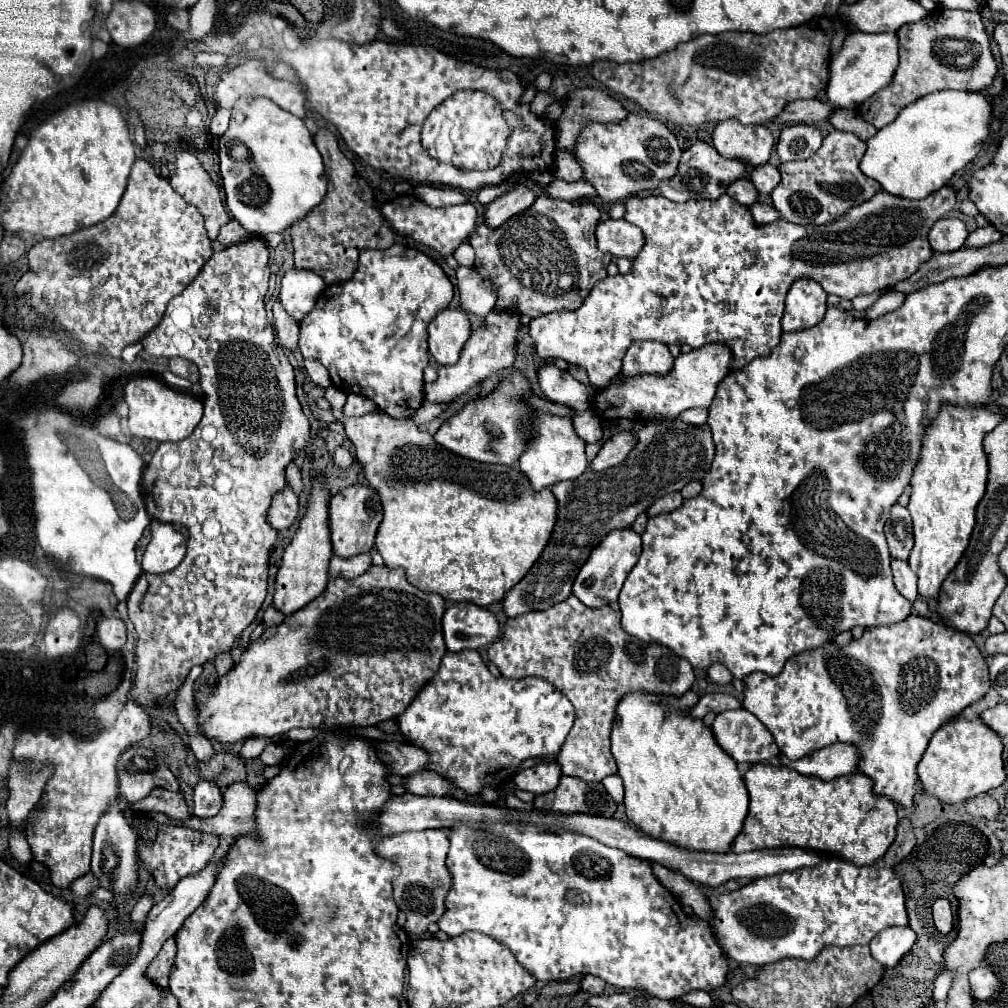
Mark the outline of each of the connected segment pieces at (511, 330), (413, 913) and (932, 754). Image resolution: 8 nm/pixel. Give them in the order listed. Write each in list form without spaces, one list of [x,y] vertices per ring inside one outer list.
[[[493,311],[485,319],[485,327],[471,333],[469,341],[461,351],[461,359],[455,365],[439,367],[437,379],[433,383],[425,383],[423,387],[423,405],[425,403],[451,403],[459,395],[467,393],[473,385],[489,377],[491,373],[511,367],[515,359],[515,333],[519,327],[519,315],[515,311]]]
[[[427,829],[419,833],[397,833],[383,837],[377,843],[377,853],[395,861],[401,867],[401,875],[393,879],[397,907],[407,915],[405,929],[415,937],[423,939],[429,923],[441,919],[445,911],[445,895],[451,887],[449,867],[445,863],[449,851],[449,839],[444,829]]]
[[[981,719],[949,721],[935,731],[923,759],[917,765],[919,783],[925,793],[937,797],[945,805],[963,803],[999,787],[1005,781],[1001,751],[1001,737],[993,733]]]

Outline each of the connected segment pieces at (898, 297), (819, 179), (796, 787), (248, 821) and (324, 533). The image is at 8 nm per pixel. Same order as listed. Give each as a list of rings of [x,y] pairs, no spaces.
[[[885,291],[879,295],[877,303],[873,307],[869,307],[869,311],[865,311],[865,319],[877,319],[889,311],[895,311],[897,307],[901,307],[905,295],[901,291]]]
[[[833,131],[823,139],[819,151],[807,161],[781,163],[781,183],[771,193],[773,207],[781,213],[781,219],[797,225],[825,225],[881,191],[881,185],[875,179],[863,175],[859,169],[865,147],[867,145],[855,135]]]
[[[755,763],[743,775],[749,791],[749,815],[745,819],[743,831],[733,843],[731,851],[753,851],[765,847],[803,847],[829,851],[855,865],[873,865],[885,855],[895,839],[897,809],[885,795],[873,795],[873,779],[861,773],[849,773],[849,777],[837,777],[835,781],[823,781],[817,777],[801,775],[785,765]]]
[[[231,783],[225,791],[223,791],[223,807],[215,817],[208,819],[200,819],[191,817],[191,821],[181,823],[173,821],[177,825],[185,825],[192,829],[201,829],[205,833],[215,833],[215,835],[225,835],[225,837],[237,837],[237,835],[245,835],[245,833],[255,833],[255,791],[247,785],[247,783]]]
[[[315,481],[309,499],[309,511],[303,517],[297,535],[285,549],[283,563],[277,571],[273,607],[283,615],[291,615],[293,611],[299,611],[301,607],[309,605],[317,595],[323,593],[327,585],[327,567],[329,567],[329,559],[333,557],[333,549],[329,541],[329,525],[327,525],[327,515],[329,515],[327,505],[329,505],[329,491],[325,483]]]

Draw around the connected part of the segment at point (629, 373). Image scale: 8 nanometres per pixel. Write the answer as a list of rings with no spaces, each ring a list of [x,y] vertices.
[[[635,341],[623,357],[623,369],[615,377],[615,383],[625,383],[627,377],[639,377],[645,373],[667,375],[673,369],[675,357],[669,353],[665,343],[657,341]]]

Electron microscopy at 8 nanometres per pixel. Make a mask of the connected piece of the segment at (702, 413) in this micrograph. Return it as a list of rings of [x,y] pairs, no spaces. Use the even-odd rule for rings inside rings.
[[[689,409],[689,411],[683,411],[675,419],[681,419],[681,421],[687,421],[687,423],[693,423],[693,425],[701,425],[701,423],[707,421],[707,409]]]

